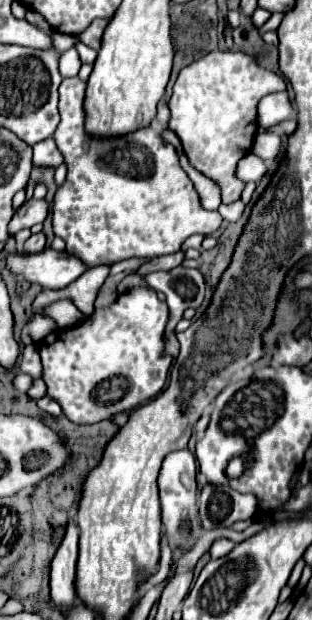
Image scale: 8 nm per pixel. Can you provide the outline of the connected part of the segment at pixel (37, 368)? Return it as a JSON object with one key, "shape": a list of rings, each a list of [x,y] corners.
{"shape":[[[31,344],[25,347],[23,350],[23,357],[17,361],[19,369],[23,370],[24,373],[31,375],[32,378],[41,378],[42,376],[42,365],[40,360],[39,351],[35,344]]]}

